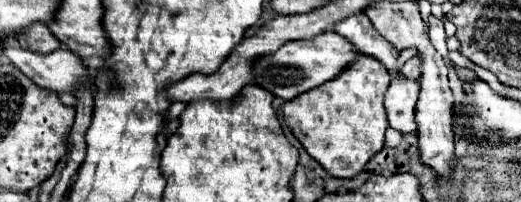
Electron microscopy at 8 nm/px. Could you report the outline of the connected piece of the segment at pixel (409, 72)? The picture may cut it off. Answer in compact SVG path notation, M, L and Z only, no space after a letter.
M408 59L406 63L404 63L404 67L400 69L400 73L402 73L402 77L406 77L406 79L418 79L418 73L420 71L420 65L418 65L418 61L414 59Z

